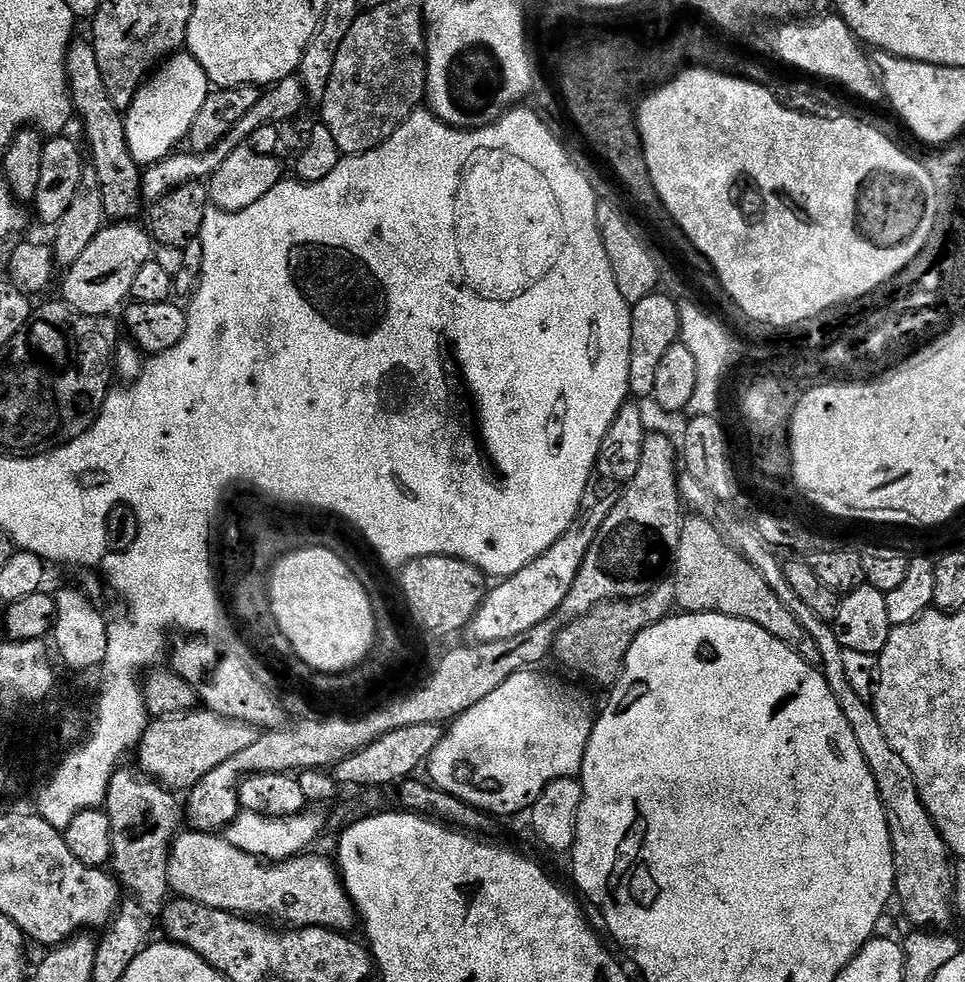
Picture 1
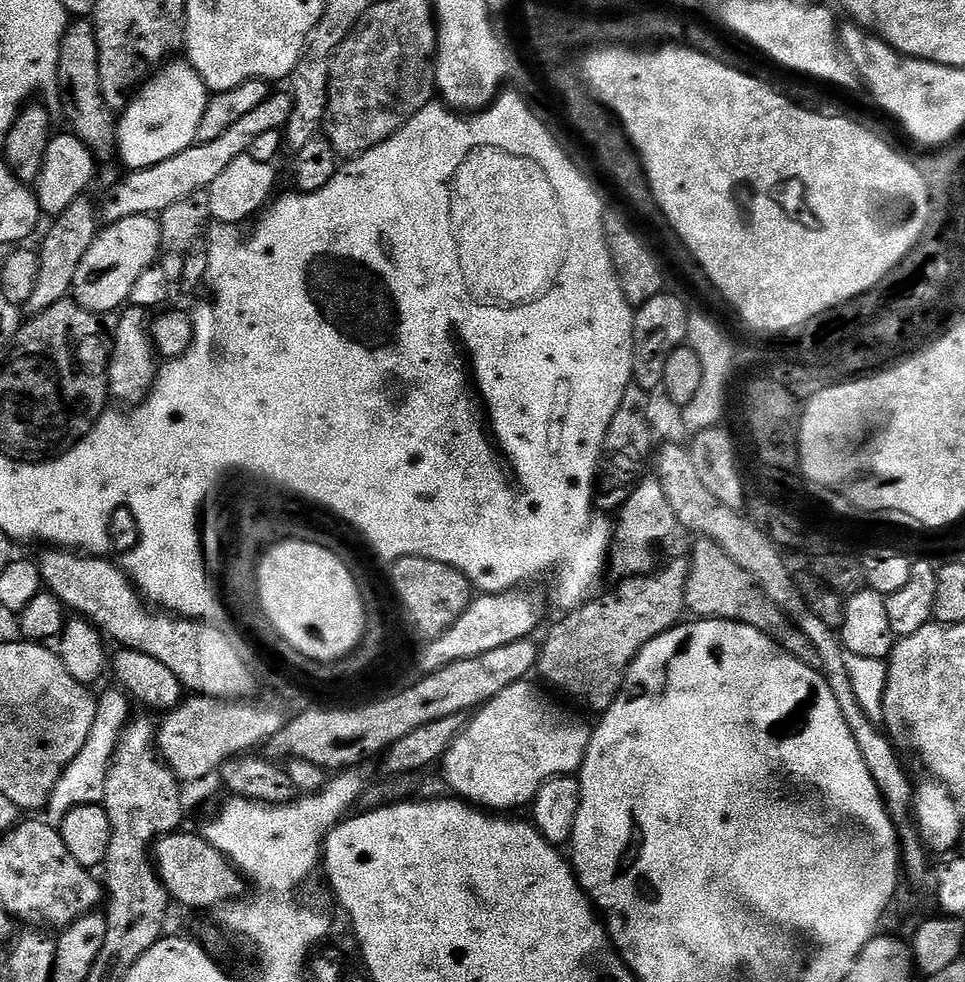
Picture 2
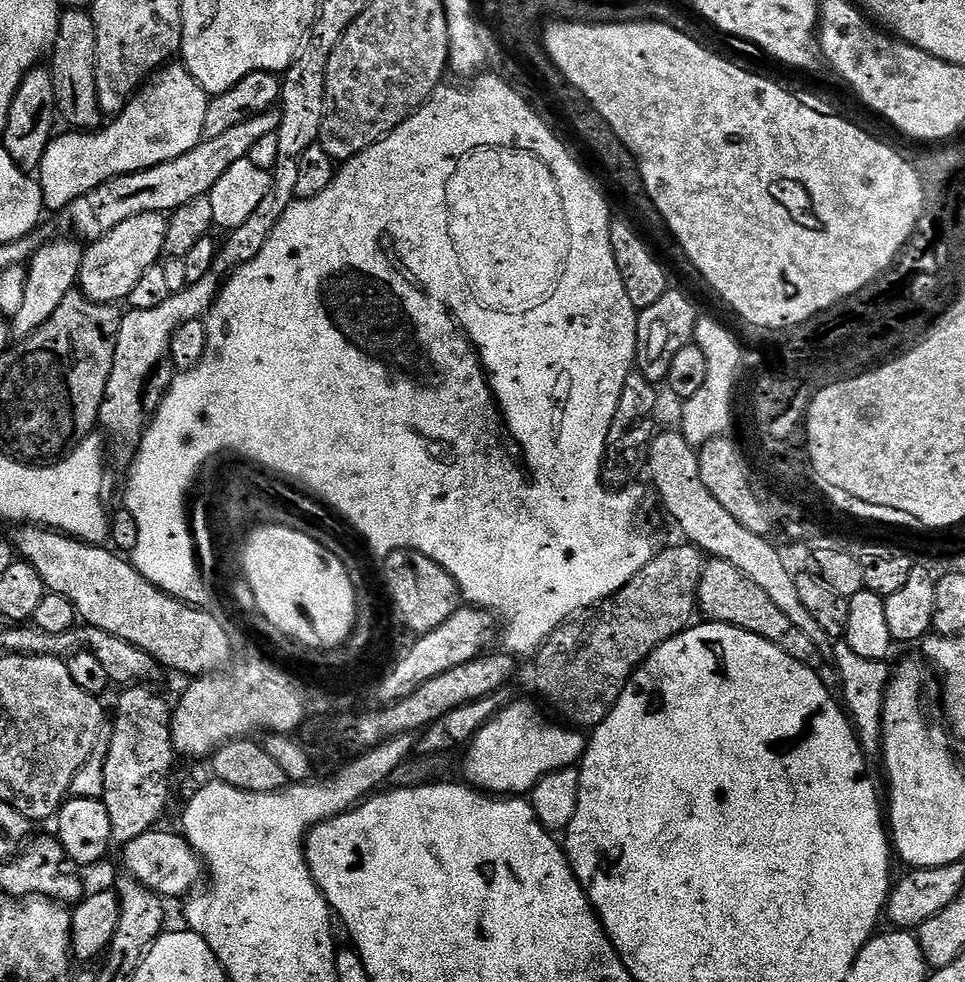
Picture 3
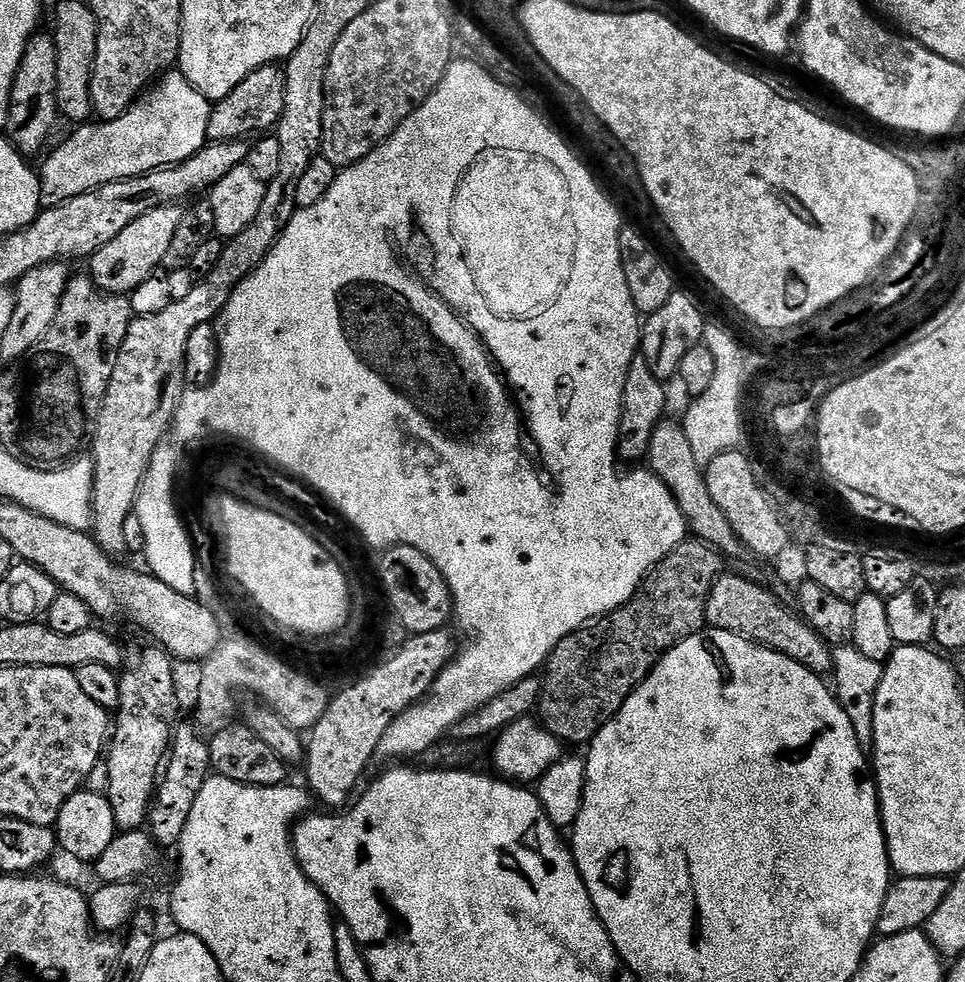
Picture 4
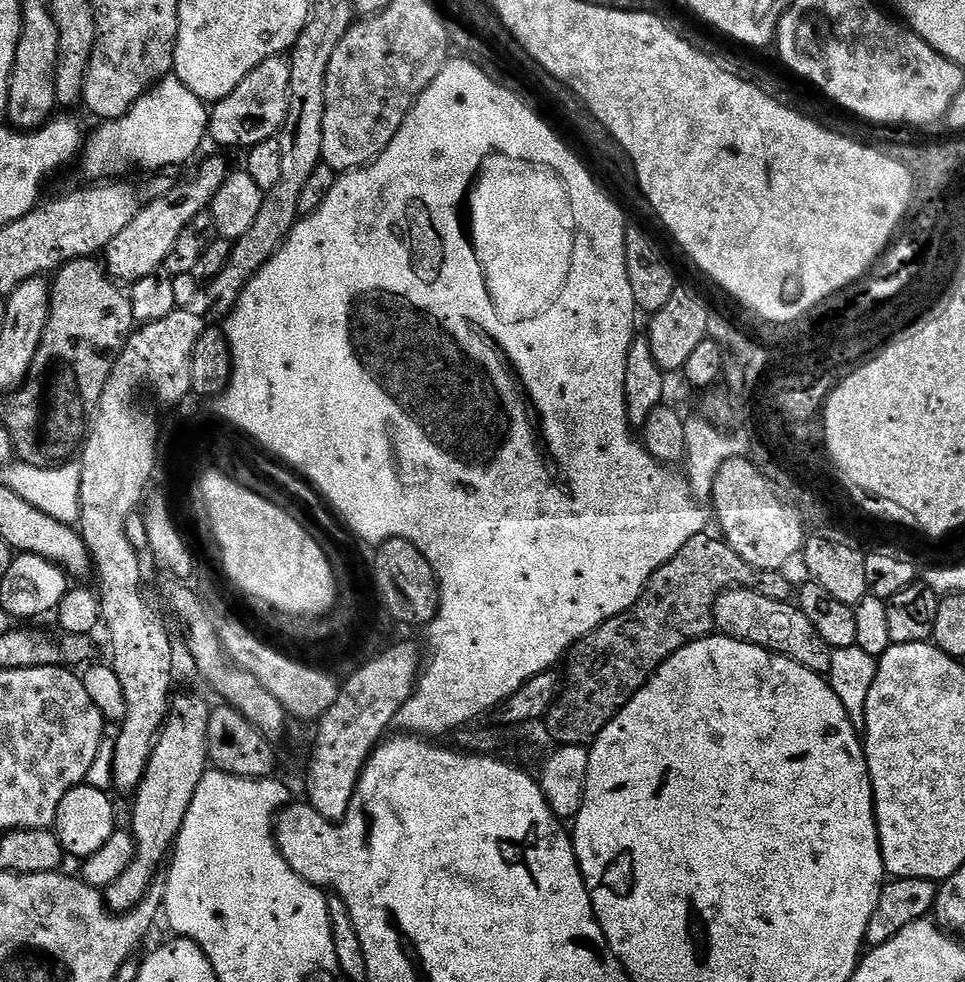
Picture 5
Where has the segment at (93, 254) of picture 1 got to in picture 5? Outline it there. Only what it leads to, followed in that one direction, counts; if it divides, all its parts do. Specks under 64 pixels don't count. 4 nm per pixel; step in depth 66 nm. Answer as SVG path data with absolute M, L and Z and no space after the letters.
M212 156L201 166L197 176L181 184L180 181L173 183L165 196L147 201L140 209L138 218L134 218L134 222L130 222L130 226L126 226L122 234L118 234L118 238L114 238L114 242L110 242L110 246L104 249L102 263L108 275L130 286L136 280L159 273L170 250L174 250L174 242L178 242L178 234L190 226L198 213L209 211L214 194L218 194L222 182L226 182L229 175L227 162L220 156Z

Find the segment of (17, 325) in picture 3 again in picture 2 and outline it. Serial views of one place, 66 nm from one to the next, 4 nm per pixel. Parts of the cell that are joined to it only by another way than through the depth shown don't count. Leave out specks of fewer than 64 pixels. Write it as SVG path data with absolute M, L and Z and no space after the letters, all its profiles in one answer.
M87 195L80 196L70 206L66 206L63 214L51 221L52 229L44 236L44 241L38 247L38 267L36 269L36 281L34 282L34 294L30 294L26 305L29 313L45 312L50 306L57 304L71 293L74 274L78 270L78 262L86 255L86 250L94 242L98 231L98 208L88 201Z

